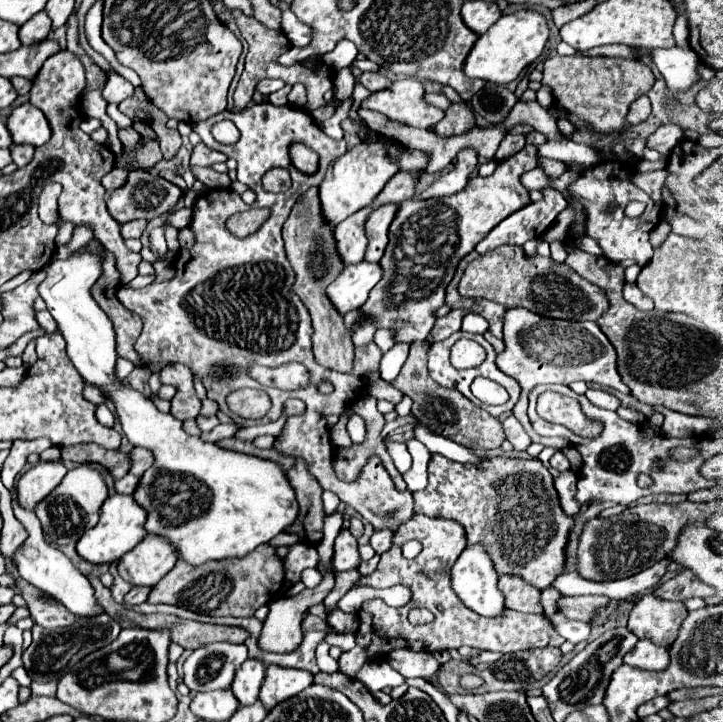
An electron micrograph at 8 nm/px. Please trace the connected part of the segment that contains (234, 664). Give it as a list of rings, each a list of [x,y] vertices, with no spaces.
[[[216,642],[194,650],[184,662],[184,684],[190,692],[228,690],[238,666],[248,658],[244,644]]]

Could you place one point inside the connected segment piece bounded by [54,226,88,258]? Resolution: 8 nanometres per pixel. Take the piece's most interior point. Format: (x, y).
(80, 238)

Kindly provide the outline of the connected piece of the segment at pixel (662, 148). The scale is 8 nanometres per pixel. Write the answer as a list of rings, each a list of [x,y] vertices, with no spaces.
[[[666,124],[660,126],[652,136],[648,136],[646,148],[654,148],[662,154],[670,154],[680,140],[682,140],[682,128],[676,124]]]

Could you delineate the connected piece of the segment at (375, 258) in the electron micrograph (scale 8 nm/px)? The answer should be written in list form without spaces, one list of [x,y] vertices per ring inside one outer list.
[[[386,204],[374,210],[368,220],[366,220],[366,238],[368,238],[368,248],[366,248],[366,262],[380,262],[384,248],[388,244],[388,226],[394,220],[396,206]]]

